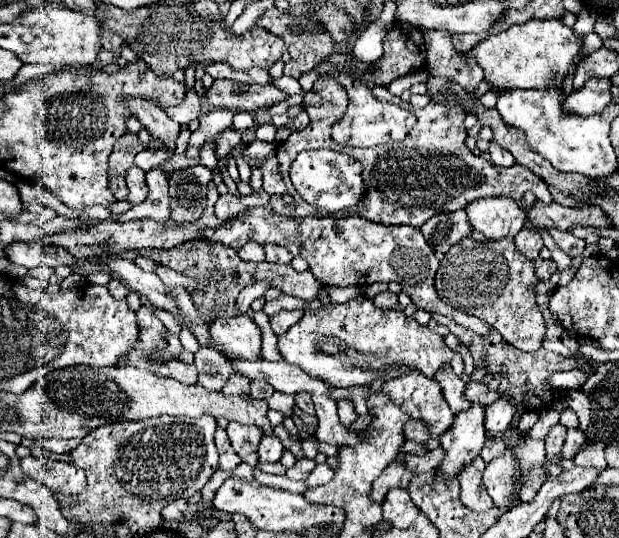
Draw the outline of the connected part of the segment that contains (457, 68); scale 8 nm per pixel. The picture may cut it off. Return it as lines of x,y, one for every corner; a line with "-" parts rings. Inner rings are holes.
428,30
426,48
426,69
429,74
450,78
453,82
460,84
472,100
478,100
478,98
476,98
476,90
478,90
478,84
484,80
482,68
480,68
480,66
476,64
476,60
470,58
466,52
458,52
458,50
454,48
454,44
452,44
452,34
446,32
446,30

